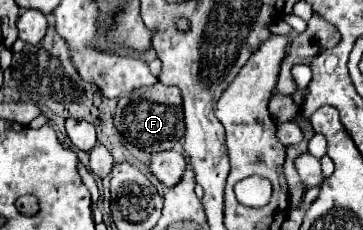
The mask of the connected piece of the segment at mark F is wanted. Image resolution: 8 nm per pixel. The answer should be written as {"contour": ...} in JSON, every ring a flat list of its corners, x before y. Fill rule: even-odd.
{"contour":[[156,82,154,86,146,86,134,90,128,96,122,96,114,112,114,128,128,144,148,154,174,148,176,140,184,136,184,112,180,90,176,86,164,86]]}

